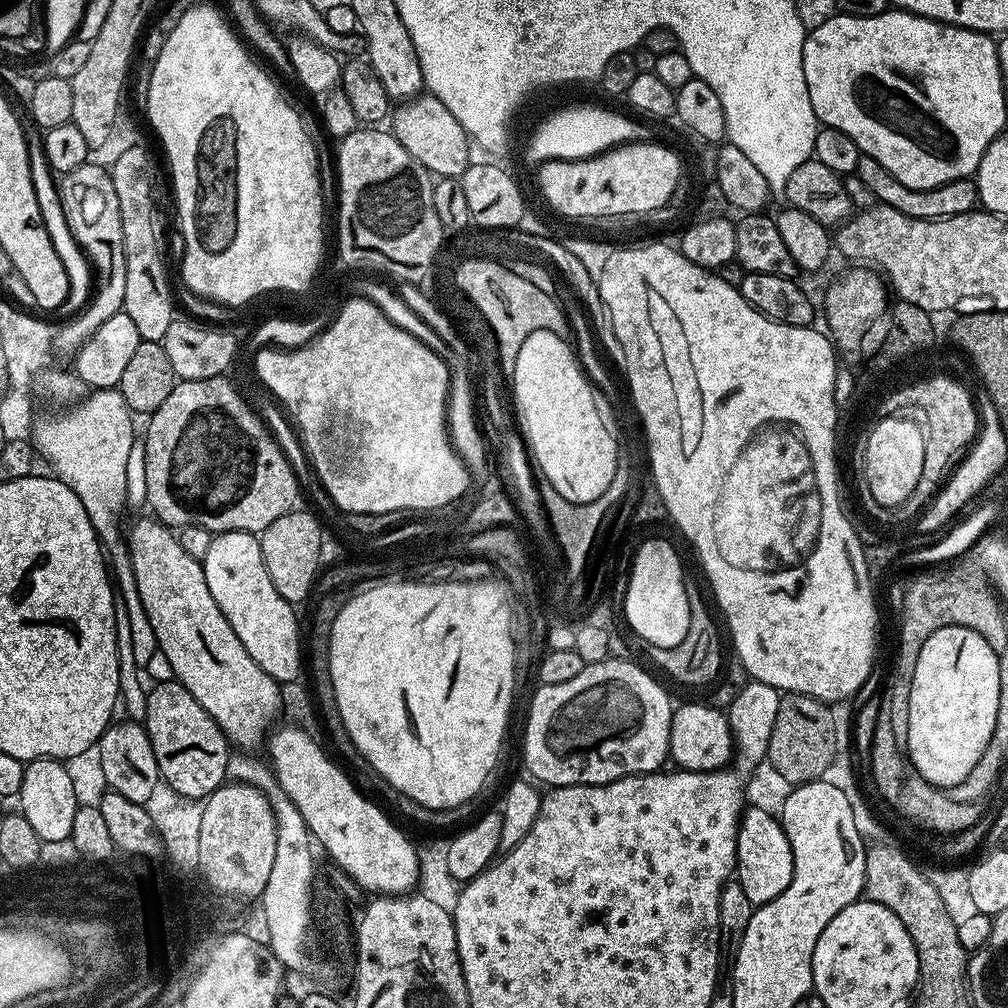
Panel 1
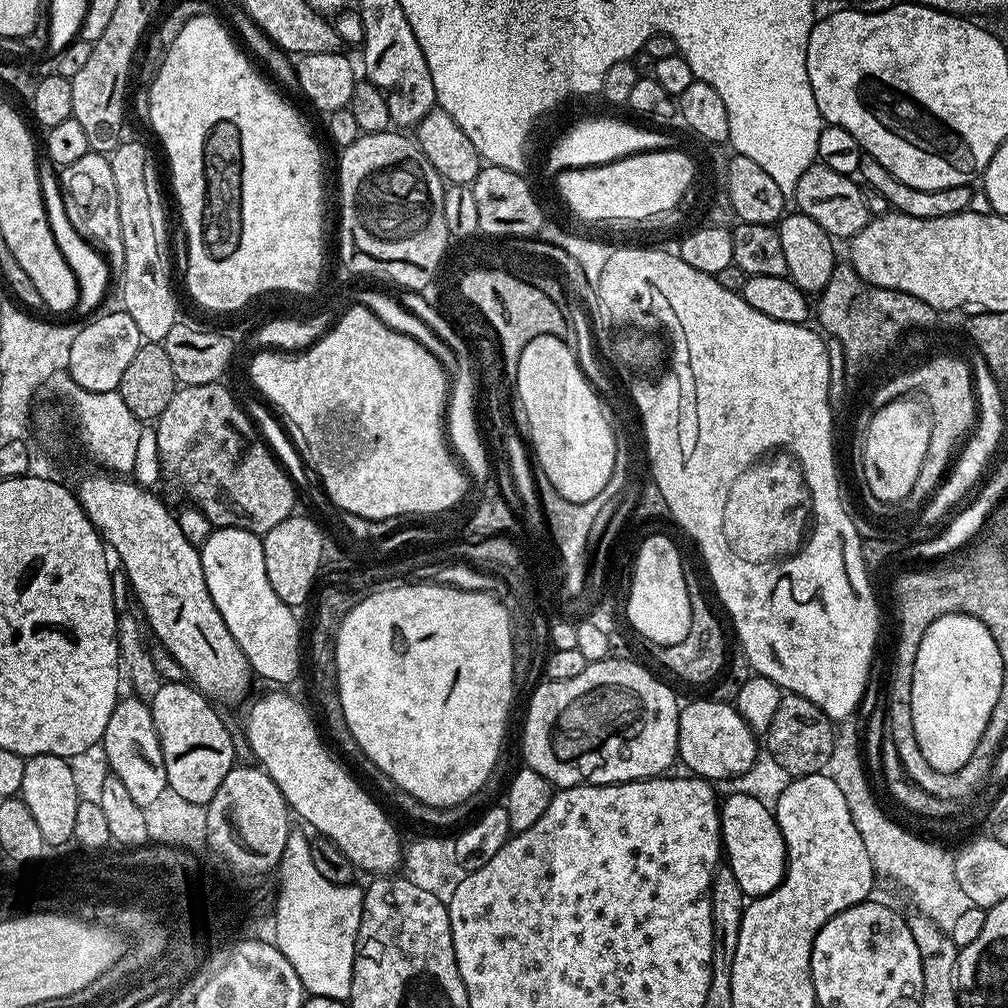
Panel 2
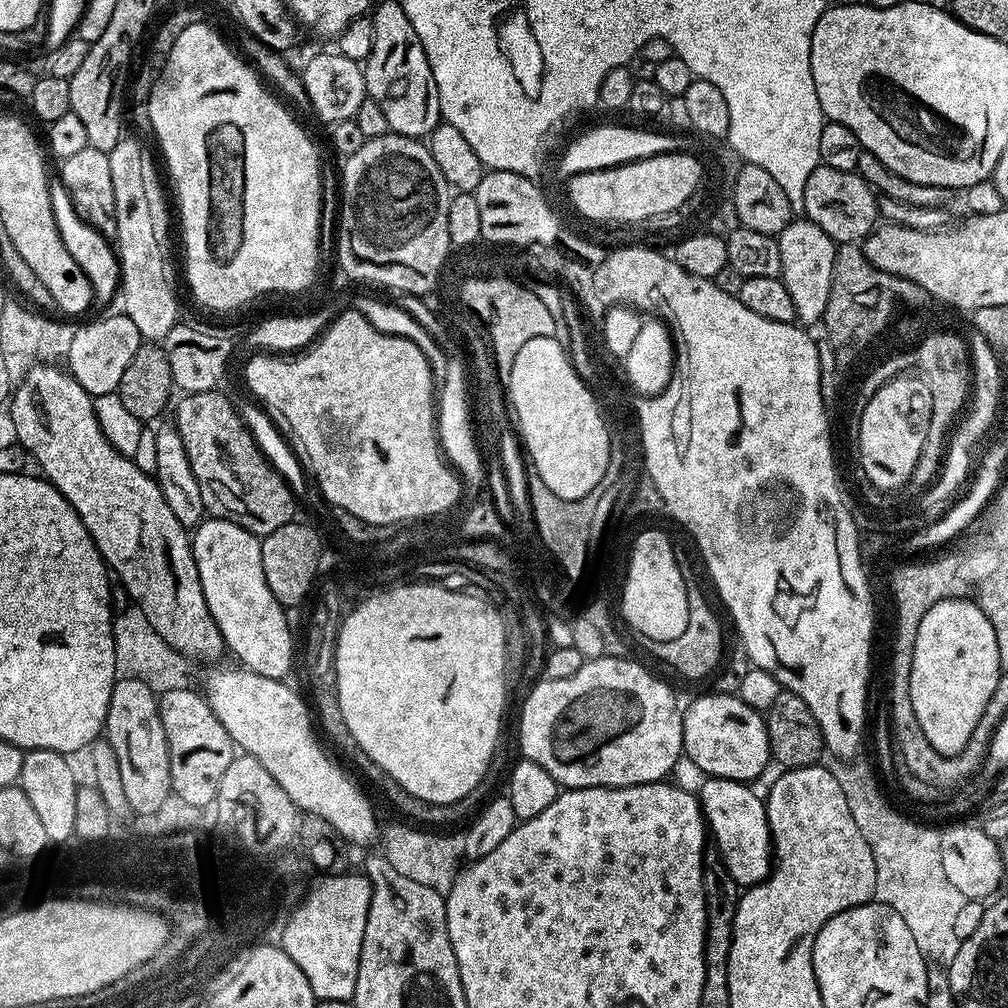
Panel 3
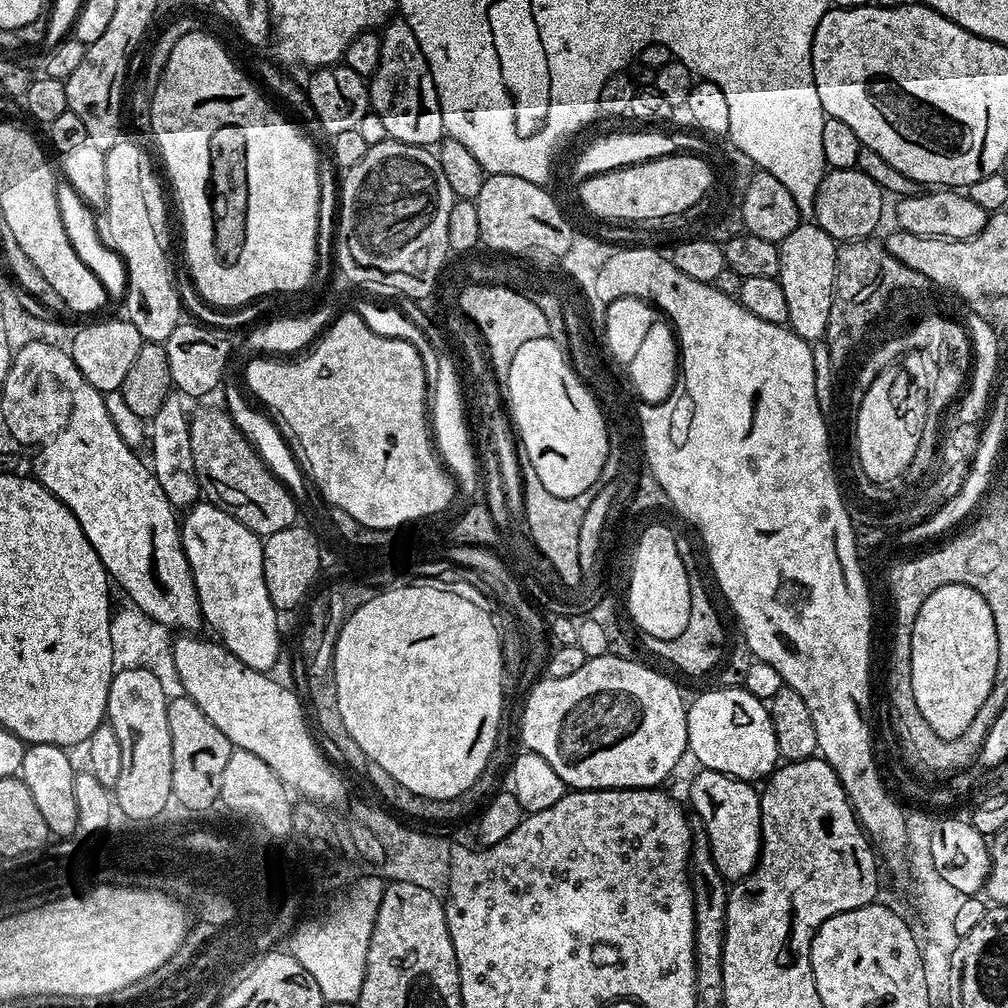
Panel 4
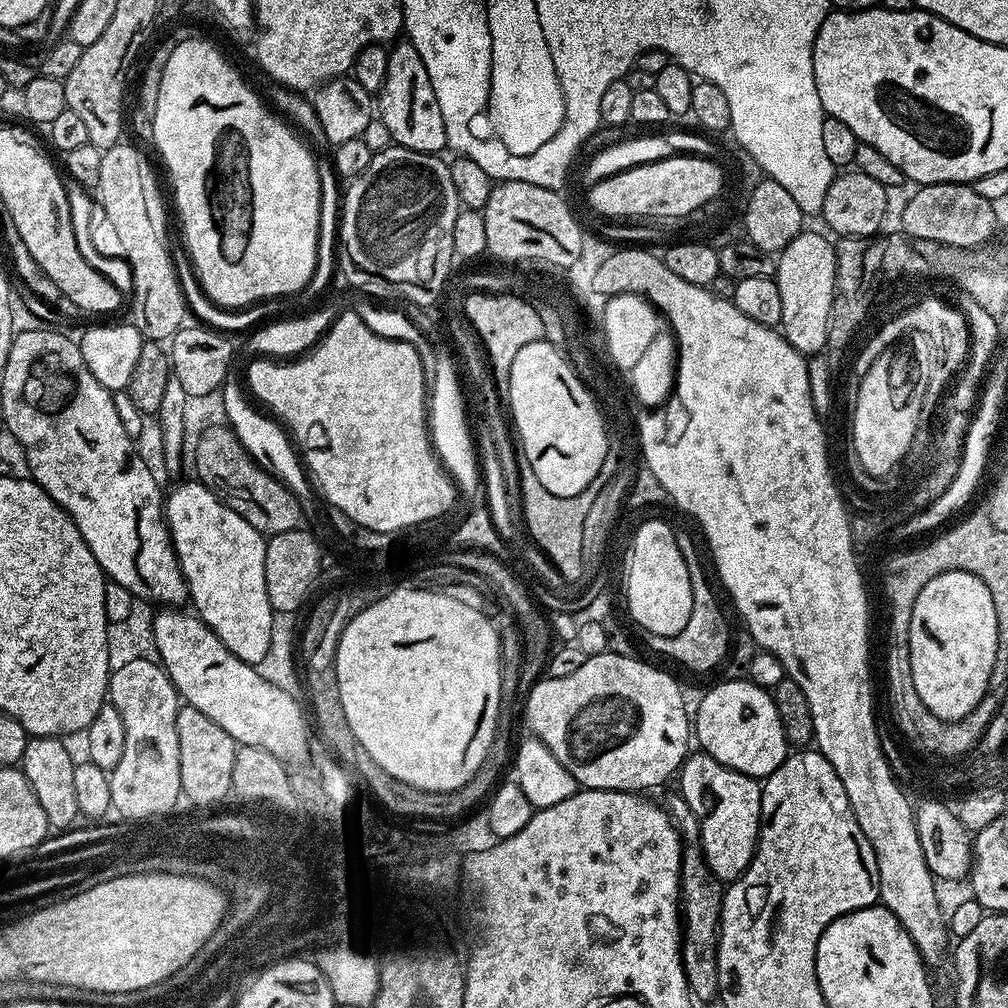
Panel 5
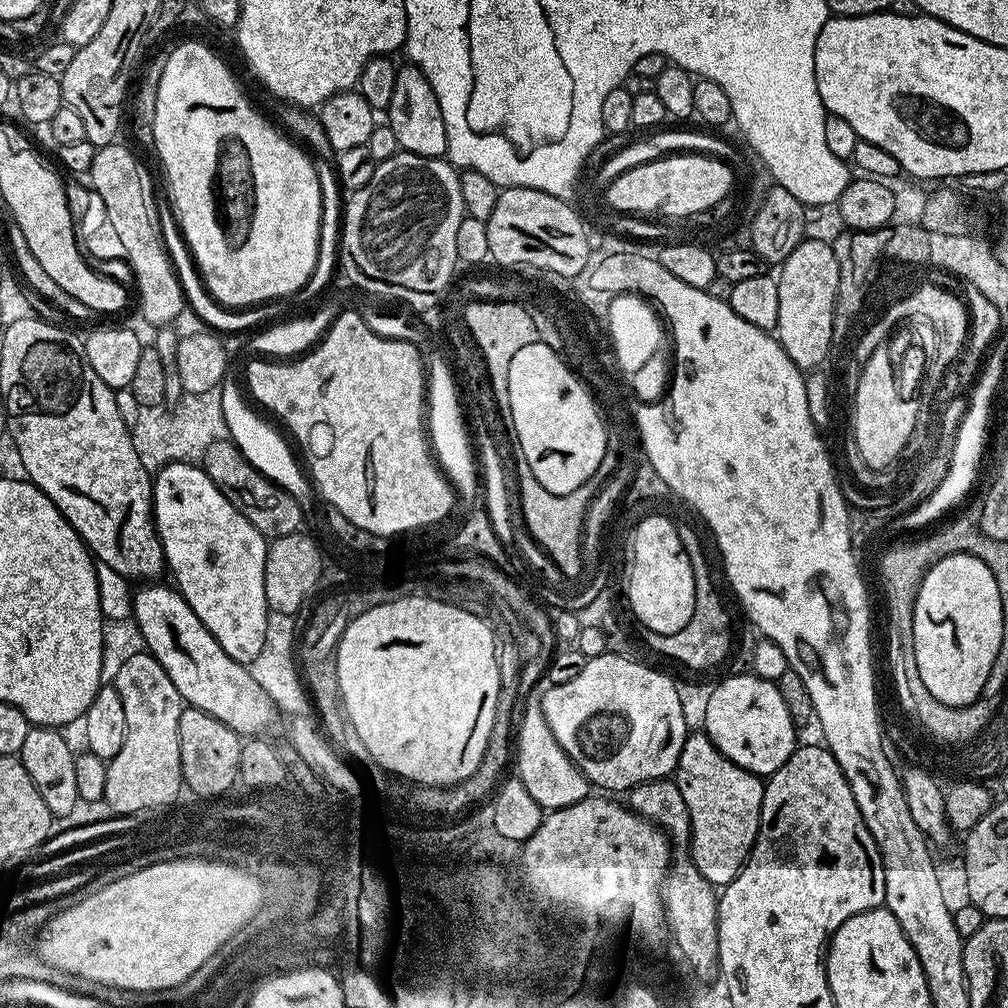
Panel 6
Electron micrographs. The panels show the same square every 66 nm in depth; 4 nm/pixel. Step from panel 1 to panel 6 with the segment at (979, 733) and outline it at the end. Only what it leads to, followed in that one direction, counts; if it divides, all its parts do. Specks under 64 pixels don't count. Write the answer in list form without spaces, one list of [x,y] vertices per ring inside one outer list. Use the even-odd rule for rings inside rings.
[[[970,552],[942,556],[925,572],[914,606],[914,658],[930,694],[950,707],[965,707],[983,697],[983,687],[1002,646],[1002,594],[986,562]]]

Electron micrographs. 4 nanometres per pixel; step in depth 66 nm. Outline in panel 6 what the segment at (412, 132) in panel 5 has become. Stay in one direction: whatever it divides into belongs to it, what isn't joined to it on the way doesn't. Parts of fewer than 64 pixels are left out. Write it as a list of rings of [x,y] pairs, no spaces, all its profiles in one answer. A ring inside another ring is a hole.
[[[415,66],[397,67],[394,78],[394,95],[386,109],[386,122],[394,130],[401,149],[415,156],[443,157],[448,150],[446,122],[442,118],[442,106],[438,106],[438,94],[430,86],[426,74]]]

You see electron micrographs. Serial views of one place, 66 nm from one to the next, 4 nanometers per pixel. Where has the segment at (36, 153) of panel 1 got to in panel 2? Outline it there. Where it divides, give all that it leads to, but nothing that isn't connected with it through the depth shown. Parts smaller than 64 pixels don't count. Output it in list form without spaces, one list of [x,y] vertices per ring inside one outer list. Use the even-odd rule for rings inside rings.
[[[51,162],[40,164],[40,189],[42,190],[42,202],[46,206],[46,218],[54,234],[54,242],[58,242],[58,250],[62,250],[62,258],[66,258],[66,266],[74,270],[74,278],[78,282],[78,302],[75,311],[81,312],[84,318],[91,317],[108,292],[108,279],[110,279],[108,264],[104,260],[104,255],[90,241],[82,238],[78,230],[74,230],[70,217],[66,214],[66,202],[62,202],[57,165]]]

